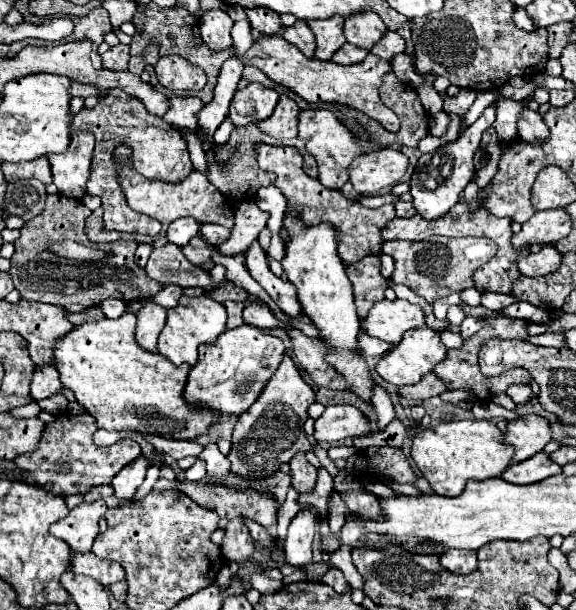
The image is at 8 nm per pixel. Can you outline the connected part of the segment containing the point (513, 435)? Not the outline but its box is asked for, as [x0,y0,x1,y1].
[504,413,552,463]

